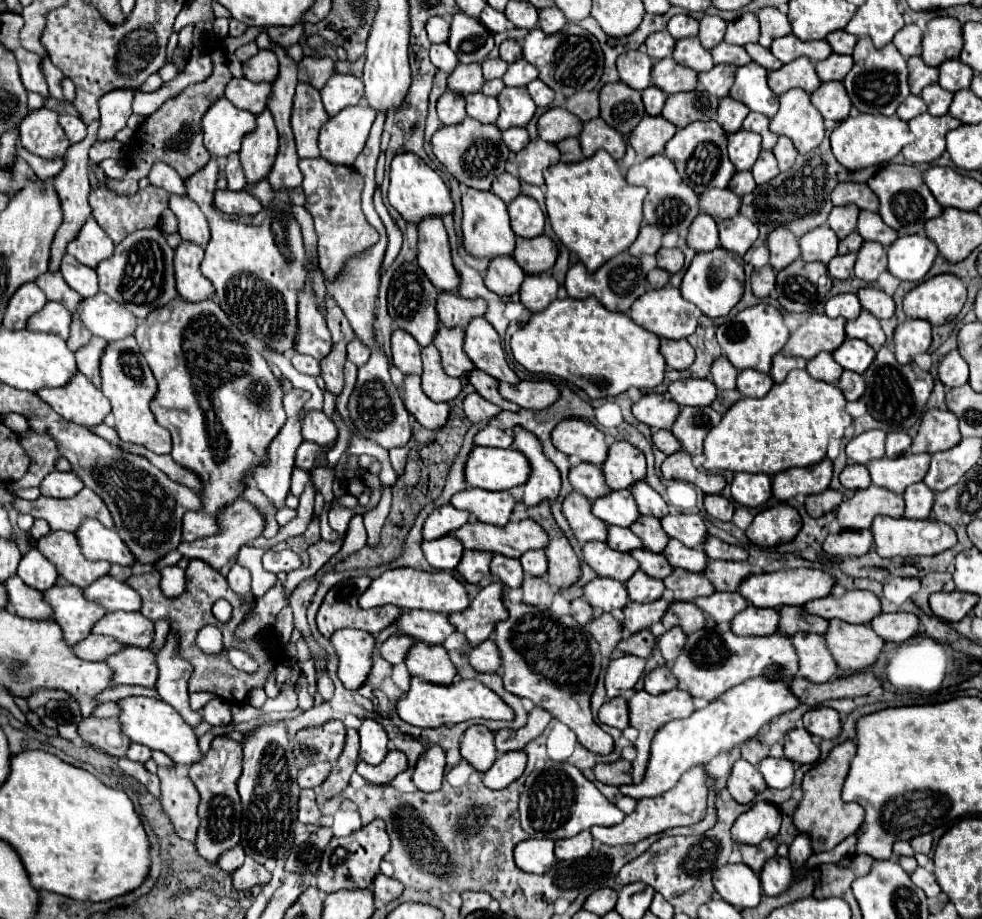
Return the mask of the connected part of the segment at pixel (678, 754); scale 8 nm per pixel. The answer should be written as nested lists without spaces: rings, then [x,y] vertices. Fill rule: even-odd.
[[[759,676],[749,682],[743,682],[743,684],[735,686],[733,690],[727,690],[725,694],[721,694],[721,698],[715,698],[713,702],[709,702],[705,708],[695,710],[689,718],[667,722],[653,738],[651,758],[649,758],[649,766],[647,766],[643,782],[621,786],[619,790],[625,796],[631,796],[635,800],[661,796],[667,790],[671,790],[689,768],[707,764],[721,750],[731,750],[743,742],[747,742],[773,718],[777,718],[783,712],[789,712],[797,706],[799,706],[799,702],[797,702],[795,694],[789,690],[789,682],[785,682],[785,680],[773,682],[773,680]]]

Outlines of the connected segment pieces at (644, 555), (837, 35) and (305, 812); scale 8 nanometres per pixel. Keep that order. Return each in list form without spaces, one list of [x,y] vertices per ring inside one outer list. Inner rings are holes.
[[[643,548],[643,550],[633,550],[631,556],[641,564],[641,570],[653,578],[663,580],[669,576],[669,572],[673,572],[673,568],[669,566],[669,562],[665,560],[663,554],[653,554]]]
[[[837,30],[827,36],[827,42],[831,44],[835,54],[853,54],[853,48],[857,44],[857,38],[845,30]]]
[[[301,790],[301,796],[299,796],[299,820],[305,822],[305,824],[319,826],[321,812],[317,808],[313,790]]]

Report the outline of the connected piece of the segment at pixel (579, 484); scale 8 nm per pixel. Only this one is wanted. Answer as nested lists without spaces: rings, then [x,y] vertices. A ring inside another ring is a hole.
[[[581,462],[581,464],[573,466],[571,472],[569,472],[569,480],[571,480],[573,490],[581,492],[589,500],[603,496],[605,492],[611,492],[605,486],[605,476],[603,476],[601,466],[595,466],[595,464],[589,464],[589,462]]]

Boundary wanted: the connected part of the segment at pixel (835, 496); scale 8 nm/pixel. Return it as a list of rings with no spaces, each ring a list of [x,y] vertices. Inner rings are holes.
[[[827,488],[825,492],[821,494],[813,494],[813,496],[807,496],[805,498],[805,508],[807,508],[807,514],[813,516],[813,518],[819,518],[823,514],[829,514],[831,510],[835,510],[843,500],[843,494],[833,490],[833,488]]]

